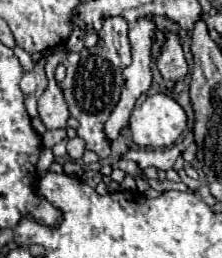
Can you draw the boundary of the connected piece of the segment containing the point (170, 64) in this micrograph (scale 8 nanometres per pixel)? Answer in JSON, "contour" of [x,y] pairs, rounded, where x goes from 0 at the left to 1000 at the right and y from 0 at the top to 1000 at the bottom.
{"contour":[[[788,128],[752,136],[752,167],[734,182],[734,205],[707,229],[707,260],[734,291],[734,306],[797,314],[797,306],[833,298],[842,244],[833,244],[833,221],[824,221],[824,190],[806,174],[806,143]]]}

